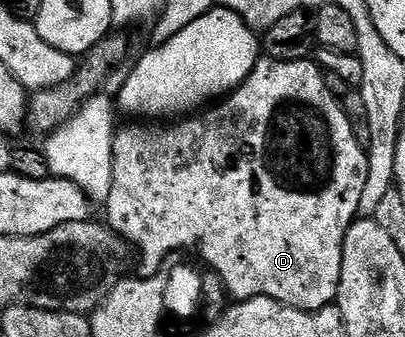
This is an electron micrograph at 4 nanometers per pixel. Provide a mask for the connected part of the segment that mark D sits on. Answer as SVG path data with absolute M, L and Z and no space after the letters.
M260 59L233 93L197 115L187 116L177 123L126 124L130 125L124 126L123 129L121 126L114 135L112 191L104 203L107 217L105 220L113 232L136 250L137 256L138 253L142 256L142 262L137 269L141 276L155 276L161 270L158 268L165 263L169 253L187 249L190 253L199 253L202 256L203 263L207 265L205 268L219 277L223 290L227 294L230 292L235 302L251 301L253 297L271 297L273 301L280 302L288 309L299 309L309 313L337 302L342 270L342 244L346 232L359 216L360 195L364 191L364 182L368 179L368 159L367 152L361 149L357 141L353 125L339 98L334 97L329 90L323 70L313 60Z

